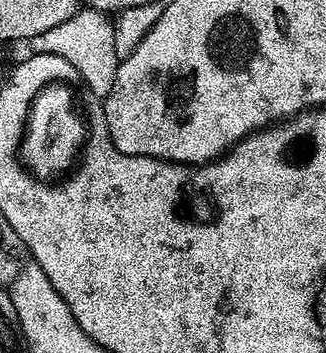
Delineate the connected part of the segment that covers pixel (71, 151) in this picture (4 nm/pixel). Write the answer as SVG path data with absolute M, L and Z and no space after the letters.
M62 83L41 89L29 110L23 139L18 144L18 156L24 167L38 180L56 182L67 177L84 150L84 116L76 109L76 96L70 88L67 83Z

